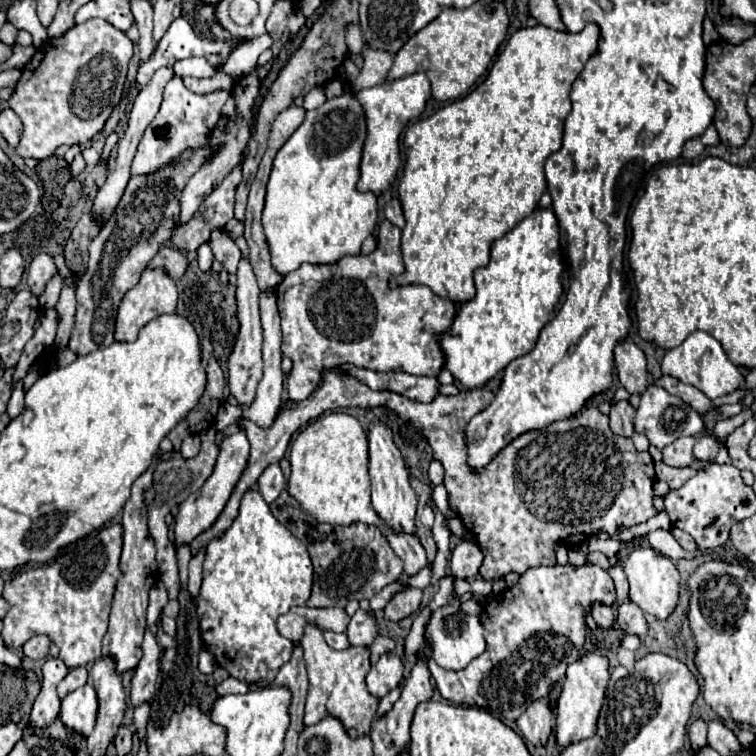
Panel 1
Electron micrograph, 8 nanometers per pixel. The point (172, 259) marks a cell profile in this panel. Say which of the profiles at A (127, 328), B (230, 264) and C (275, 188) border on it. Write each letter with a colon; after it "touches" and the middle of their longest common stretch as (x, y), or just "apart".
A: touches (166, 271)
B: apart
C: apart

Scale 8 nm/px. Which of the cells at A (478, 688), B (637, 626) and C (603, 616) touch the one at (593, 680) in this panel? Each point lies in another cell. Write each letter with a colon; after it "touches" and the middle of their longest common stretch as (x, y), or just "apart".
A: touches (572, 661)
B: apart
C: apart

